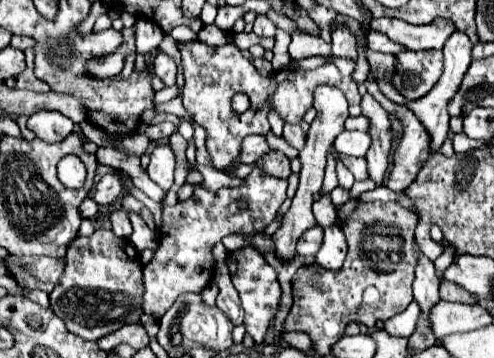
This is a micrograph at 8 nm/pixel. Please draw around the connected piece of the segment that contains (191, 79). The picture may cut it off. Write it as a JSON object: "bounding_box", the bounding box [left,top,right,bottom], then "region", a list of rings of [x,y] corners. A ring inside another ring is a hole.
{"bounding_box":[178,43,360,169],"region":[[[182,43],[178,45],[182,53],[182,69],[184,69],[184,89],[182,101],[184,107],[198,125],[202,125],[208,133],[206,149],[212,159],[214,169],[228,169],[232,161],[240,153],[242,139],[246,135],[258,133],[264,135],[270,131],[270,123],[266,119],[270,105],[282,115],[286,123],[300,123],[304,113],[312,107],[312,91],[318,85],[338,87],[346,99],[354,105],[360,105],[358,85],[352,77],[342,77],[334,63],[324,63],[314,71],[280,71],[270,77],[262,77],[256,67],[236,49],[234,43],[222,47],[210,47],[206,43]],[[236,93],[246,93],[250,97],[250,109],[242,115],[236,115],[230,107],[230,97]]]}

